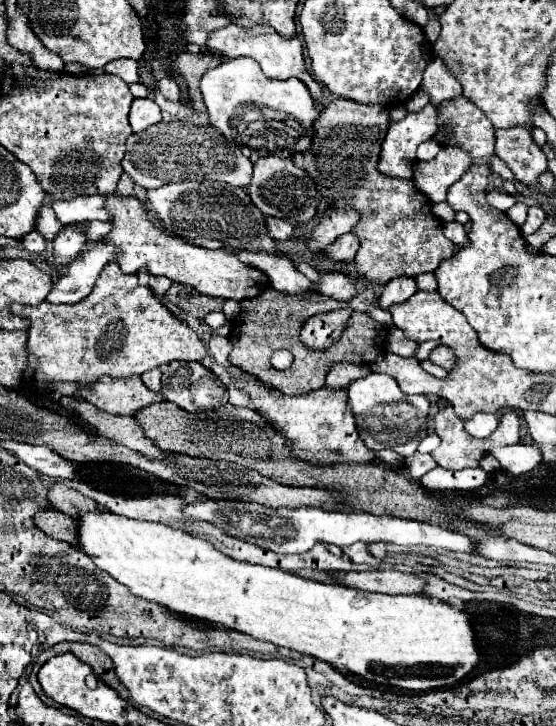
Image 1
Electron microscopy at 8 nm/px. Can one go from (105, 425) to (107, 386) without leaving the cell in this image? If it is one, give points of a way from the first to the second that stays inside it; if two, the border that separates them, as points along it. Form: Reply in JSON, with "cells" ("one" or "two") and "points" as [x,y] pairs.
{"cells":"two","points":[[81,398],[88,403],[92,403],[98,409],[107,411],[109,414],[135,417]]}

